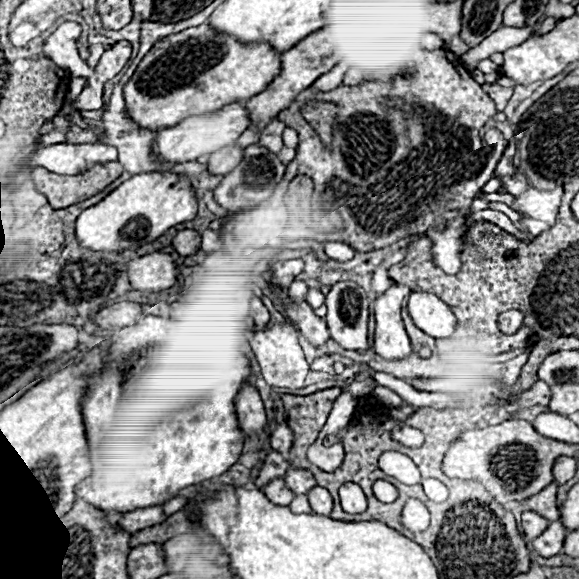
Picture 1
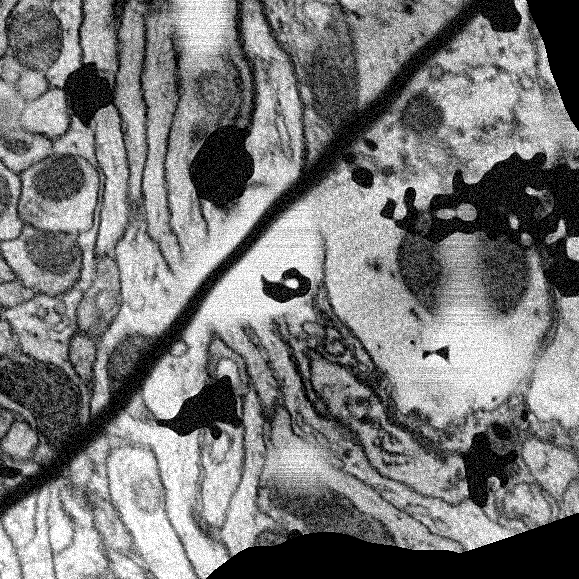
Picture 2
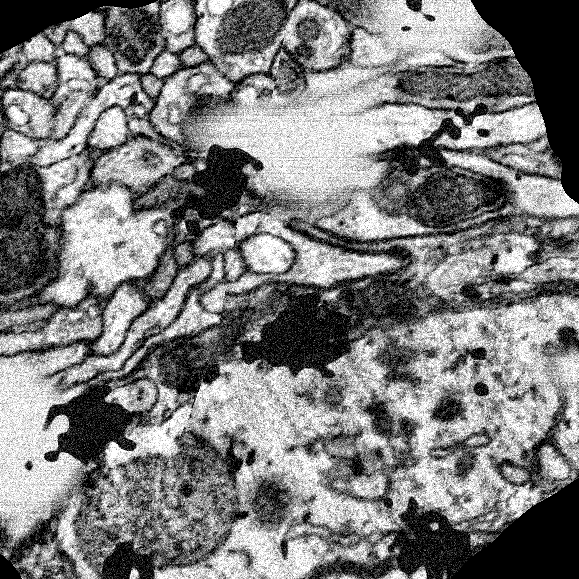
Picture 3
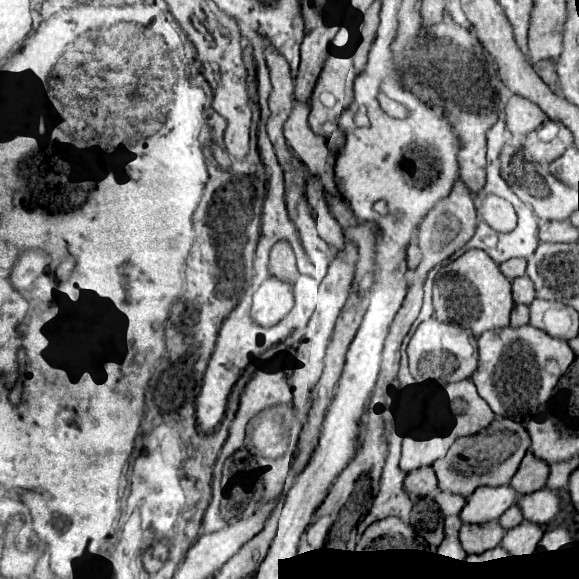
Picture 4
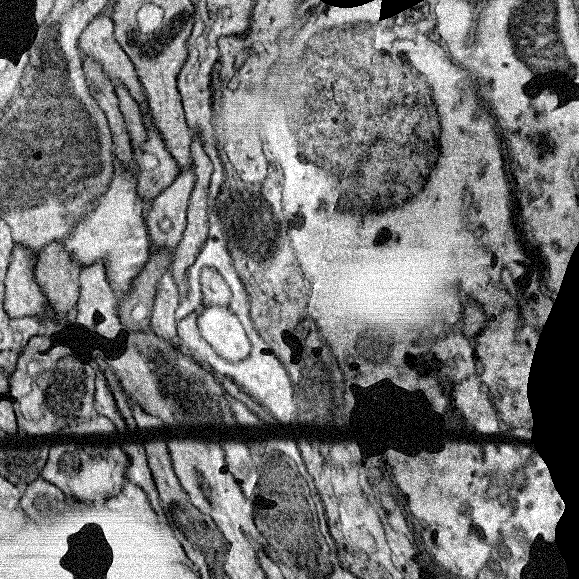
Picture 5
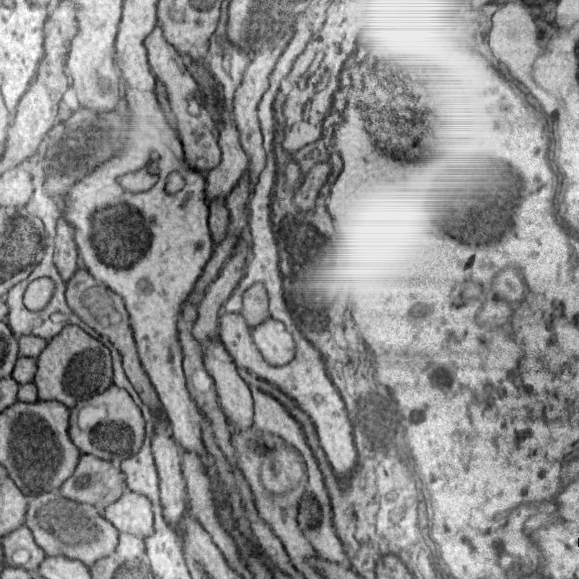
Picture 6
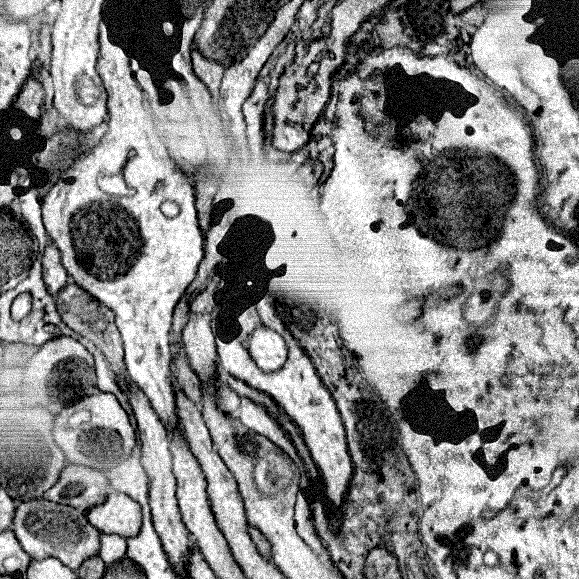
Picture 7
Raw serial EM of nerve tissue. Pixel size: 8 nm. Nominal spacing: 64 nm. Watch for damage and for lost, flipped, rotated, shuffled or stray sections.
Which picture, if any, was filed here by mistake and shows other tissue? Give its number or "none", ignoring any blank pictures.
1

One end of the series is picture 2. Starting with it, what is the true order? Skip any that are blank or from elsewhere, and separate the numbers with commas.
2, 7, 6, 4, 3, 5

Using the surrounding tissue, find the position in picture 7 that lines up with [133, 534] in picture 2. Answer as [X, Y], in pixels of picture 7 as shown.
[59, 59]

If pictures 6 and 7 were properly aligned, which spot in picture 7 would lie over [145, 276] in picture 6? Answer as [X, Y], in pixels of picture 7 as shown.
[132, 280]

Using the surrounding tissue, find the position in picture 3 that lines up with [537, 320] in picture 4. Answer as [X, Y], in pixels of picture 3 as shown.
[187, 36]

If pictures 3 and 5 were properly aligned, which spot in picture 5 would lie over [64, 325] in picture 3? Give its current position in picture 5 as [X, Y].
[150, 147]

